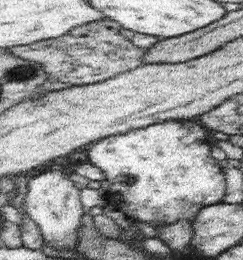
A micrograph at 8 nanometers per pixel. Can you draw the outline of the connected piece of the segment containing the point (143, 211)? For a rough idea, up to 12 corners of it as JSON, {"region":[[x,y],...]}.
{"region":[[203,125],[98,141],[110,202],[147,228],[193,224],[225,195]]}

